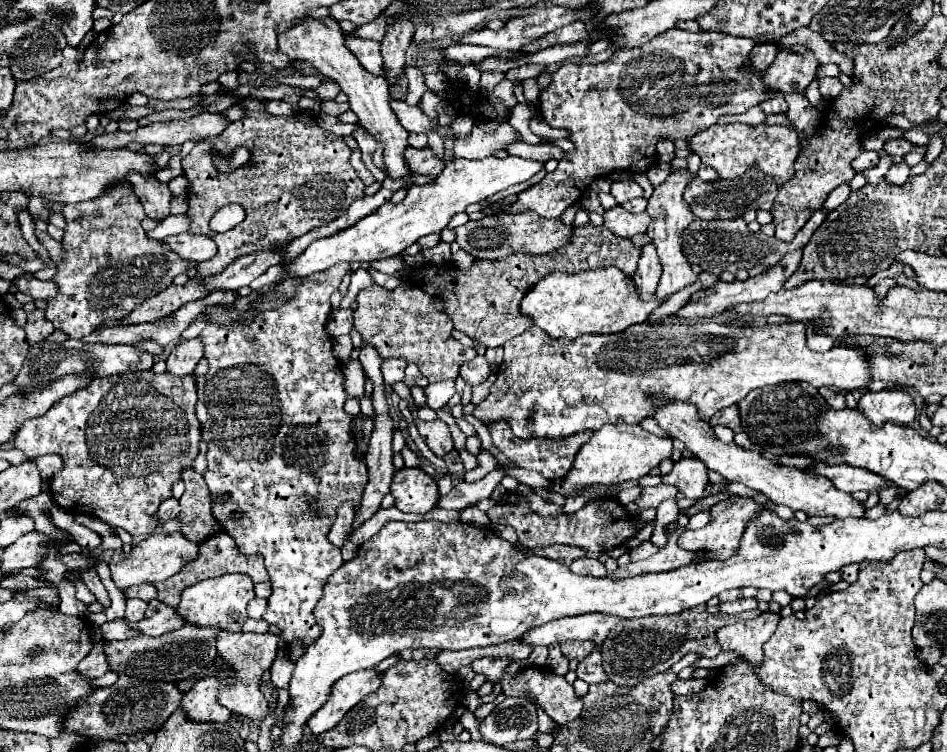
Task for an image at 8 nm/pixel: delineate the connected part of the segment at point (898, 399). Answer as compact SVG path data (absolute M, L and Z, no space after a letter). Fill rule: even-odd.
M901 389L867 391L857 403L859 413L867 417L875 427L891 421L897 425L909 425L915 419L915 401L909 393Z

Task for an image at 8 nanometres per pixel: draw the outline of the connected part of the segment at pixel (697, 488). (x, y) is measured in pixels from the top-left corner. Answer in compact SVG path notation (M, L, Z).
M683 457L679 463L675 463L669 475L663 475L663 483L675 485L683 497L701 499L709 483L707 467L697 457Z

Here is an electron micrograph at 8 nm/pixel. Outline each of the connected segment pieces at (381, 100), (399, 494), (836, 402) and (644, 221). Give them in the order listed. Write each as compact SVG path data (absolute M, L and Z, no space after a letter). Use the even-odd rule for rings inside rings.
M331 17L301 19L295 27L287 29L285 33L279 33L279 51L291 57L291 61L303 61L313 65L323 77L339 83L343 93L349 97L351 111L359 117L359 125L365 127L381 143L387 175L391 179L411 177L411 169L407 169L407 163L403 163L403 153L407 149L409 133L403 129L403 125L399 123L389 105L391 95L387 81L385 77L375 77L361 67L357 57L345 47L345 37L337 21L333 21Z
M401 469L393 475L391 495L397 499L397 509L405 513L427 513L437 505L437 483L423 469Z
M821 387L819 393L825 397L825 401L833 407L833 409L845 409L845 393L837 391L837 389L829 389L829 387Z
M621 205L607 209L603 217L605 217L605 227L619 237L633 237L635 233L645 233L647 225L651 221L647 213L633 215L629 211L625 211Z

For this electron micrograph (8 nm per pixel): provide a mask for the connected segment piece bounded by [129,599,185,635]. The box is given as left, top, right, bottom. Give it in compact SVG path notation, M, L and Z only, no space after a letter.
M157 599L149 601L145 619L141 619L137 623L129 623L129 627L141 631L143 635L163 635L167 631L181 629L183 625L185 625L185 621L179 617L179 613L175 613L173 607L167 607Z

